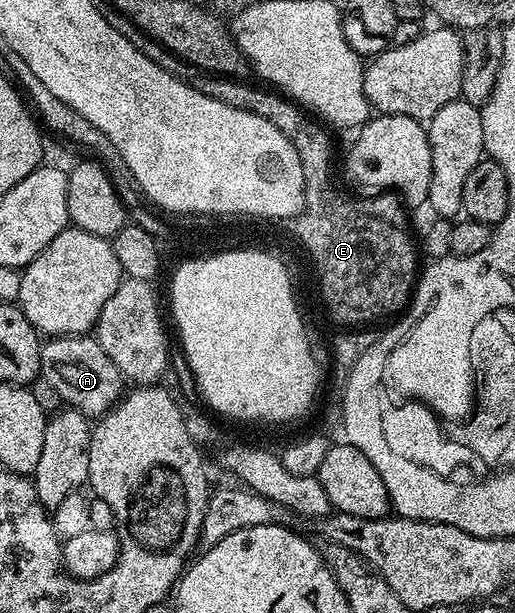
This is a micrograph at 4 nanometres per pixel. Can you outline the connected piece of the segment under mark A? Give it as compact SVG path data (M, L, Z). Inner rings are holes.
M94 336L48 338L39 351L40 376L56 388L59 399L72 409L78 409L89 419L98 419L119 402L125 392L125 378L101 351Z

